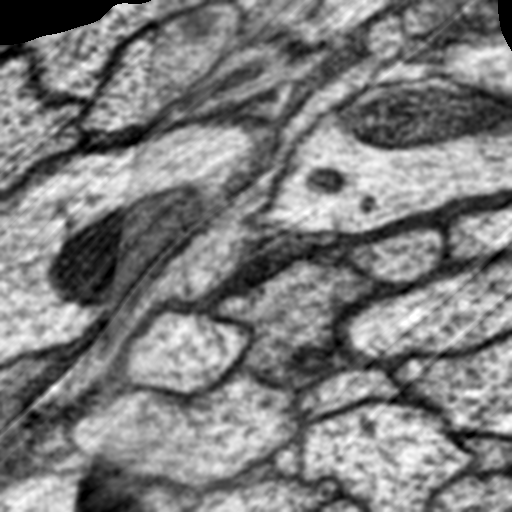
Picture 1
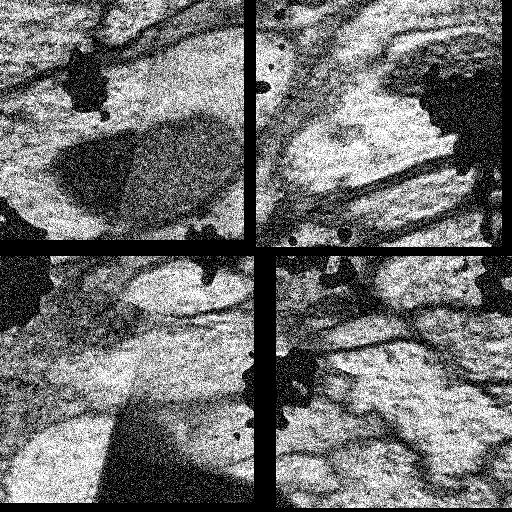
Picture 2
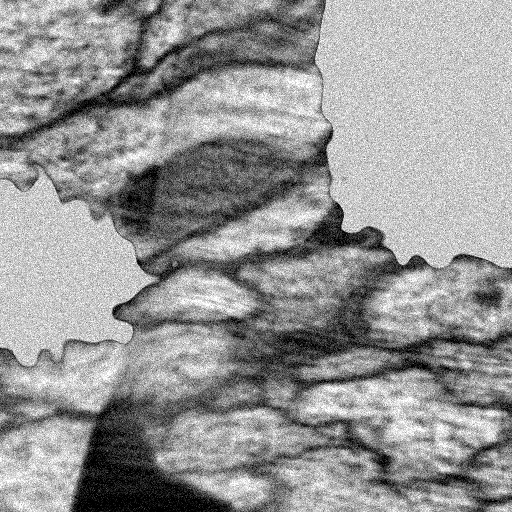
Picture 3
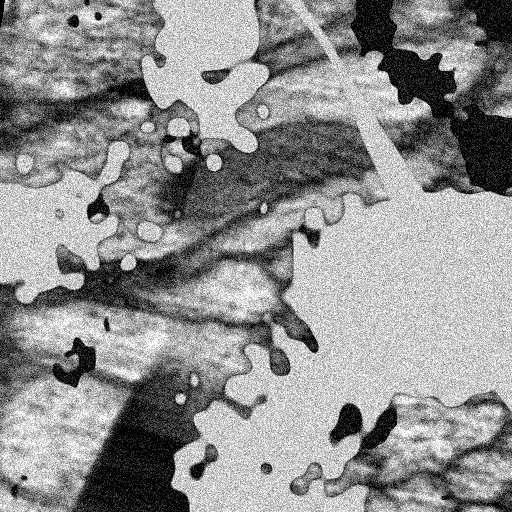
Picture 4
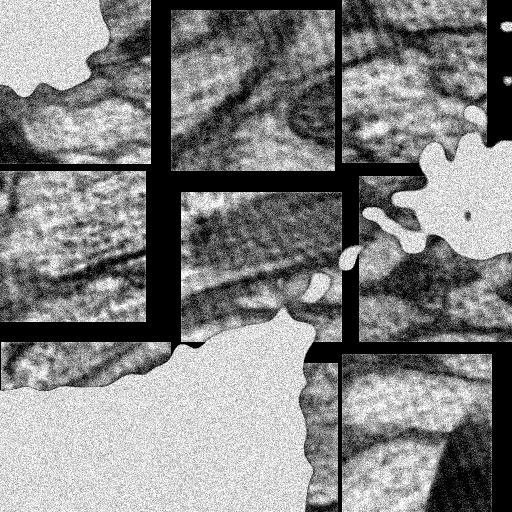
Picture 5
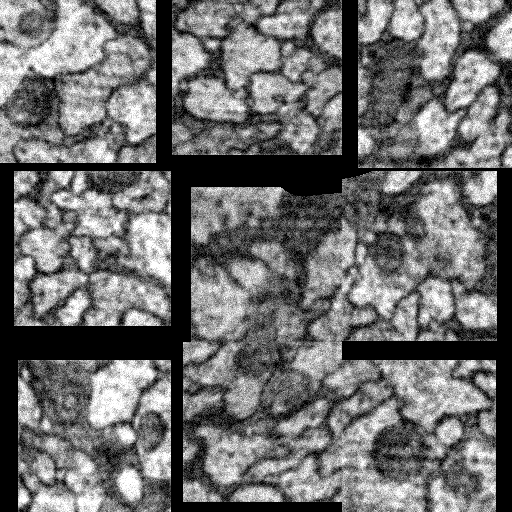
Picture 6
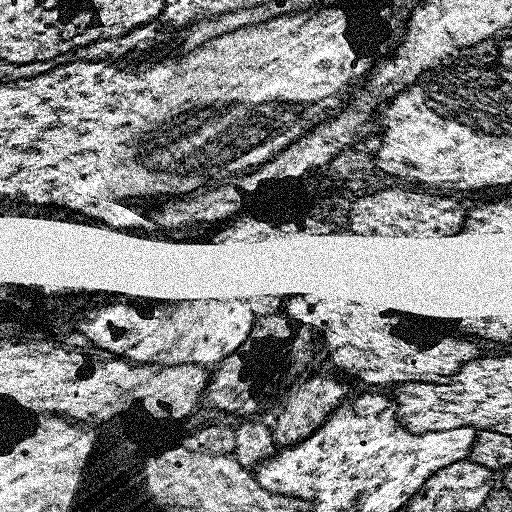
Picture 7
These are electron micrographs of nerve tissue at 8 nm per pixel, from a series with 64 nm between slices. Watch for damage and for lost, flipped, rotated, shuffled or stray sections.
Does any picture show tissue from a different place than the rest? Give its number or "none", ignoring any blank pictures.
6

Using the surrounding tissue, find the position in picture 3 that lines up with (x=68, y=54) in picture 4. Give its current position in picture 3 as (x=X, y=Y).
(x=22, y=91)

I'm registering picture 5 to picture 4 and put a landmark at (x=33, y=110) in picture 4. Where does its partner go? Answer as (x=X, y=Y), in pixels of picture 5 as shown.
(x=14, y=289)

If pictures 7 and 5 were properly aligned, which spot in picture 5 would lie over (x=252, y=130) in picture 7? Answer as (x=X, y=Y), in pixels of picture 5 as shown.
(x=333, y=220)

